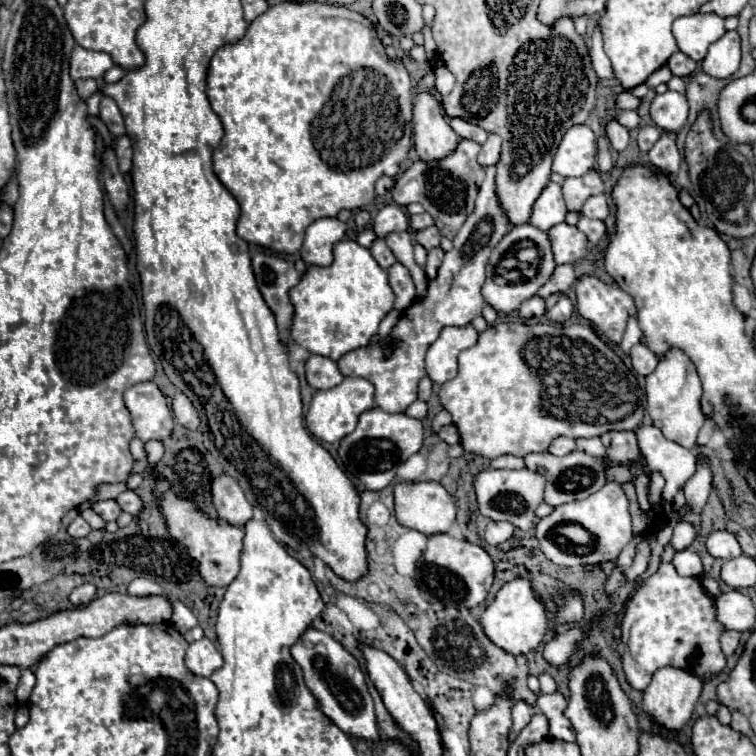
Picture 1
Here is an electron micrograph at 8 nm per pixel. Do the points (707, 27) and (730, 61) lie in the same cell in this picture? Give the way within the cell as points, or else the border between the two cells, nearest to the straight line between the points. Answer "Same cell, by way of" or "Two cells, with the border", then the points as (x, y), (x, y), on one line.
Two cells, with the border (699, 64), (708, 54), (709, 46), (718, 41), (720, 37), (723, 37), (727, 30)

